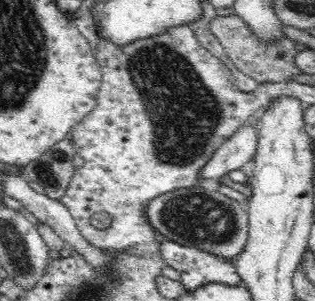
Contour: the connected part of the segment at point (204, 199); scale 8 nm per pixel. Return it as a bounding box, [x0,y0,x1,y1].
[146,184,249,265]

